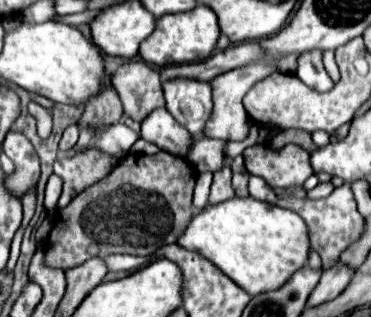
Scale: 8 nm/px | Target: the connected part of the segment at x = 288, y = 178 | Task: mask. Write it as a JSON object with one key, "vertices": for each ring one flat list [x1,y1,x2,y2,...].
{"vertices":[[284,145,282,149,248,147,244,151,244,165,250,175,262,177,272,189,302,185,314,173,308,151,298,145]]}

